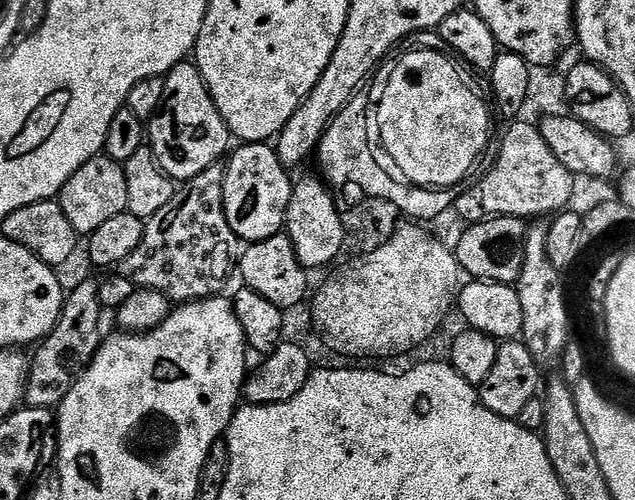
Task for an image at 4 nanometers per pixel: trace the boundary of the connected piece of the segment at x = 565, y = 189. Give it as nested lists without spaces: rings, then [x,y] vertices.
[[[515,122],[501,140],[501,149],[497,152],[493,169],[482,180],[475,181],[473,185],[470,183],[460,193],[455,209],[461,219],[469,224],[492,220],[495,216],[549,218],[568,209],[573,178],[567,166],[563,166],[563,162],[551,154],[551,146],[543,142],[543,134],[537,124]]]

